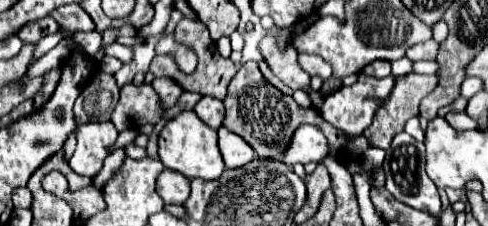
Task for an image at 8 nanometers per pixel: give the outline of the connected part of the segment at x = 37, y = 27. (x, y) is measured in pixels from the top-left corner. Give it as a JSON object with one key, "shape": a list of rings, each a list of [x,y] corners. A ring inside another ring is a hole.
{"shape":[[[42,17],[42,19],[26,23],[26,27],[22,27],[16,35],[22,39],[22,43],[36,43],[40,37],[44,37],[48,33],[54,33],[58,29],[60,27],[52,17]]]}

